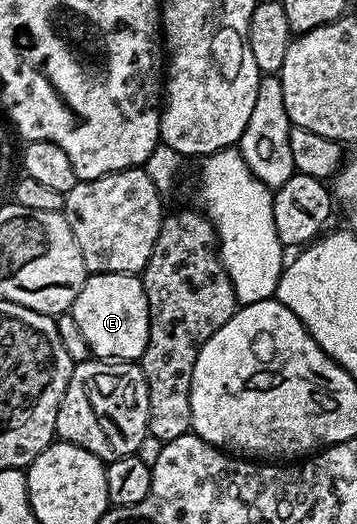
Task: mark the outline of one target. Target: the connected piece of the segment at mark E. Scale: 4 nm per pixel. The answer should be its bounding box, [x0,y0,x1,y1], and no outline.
[71,273,148,361]

